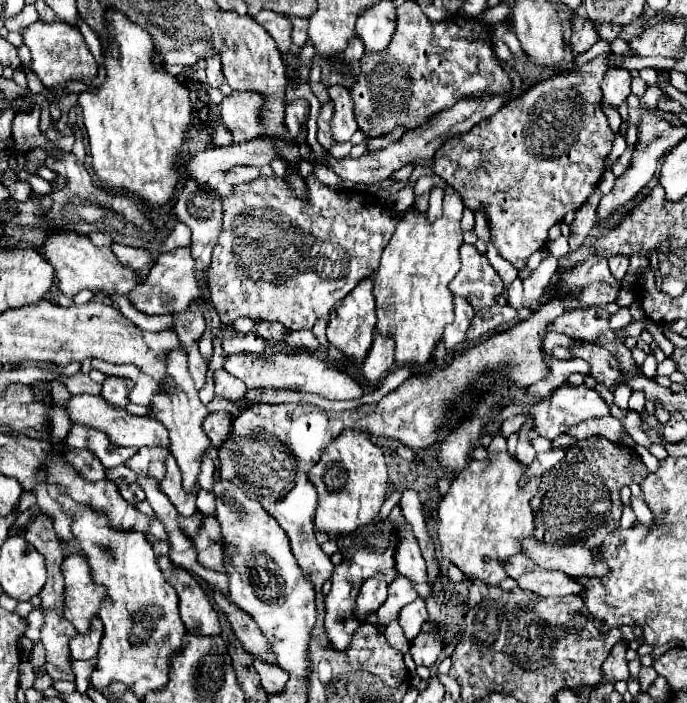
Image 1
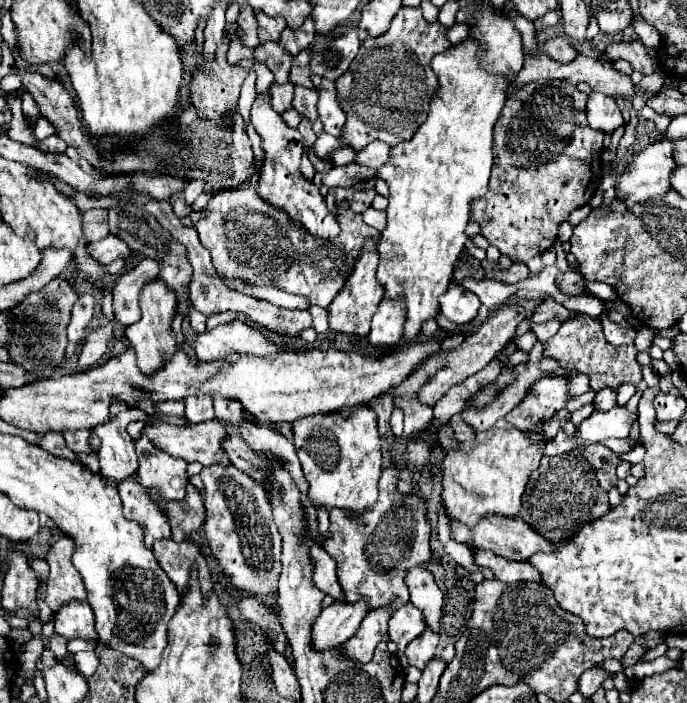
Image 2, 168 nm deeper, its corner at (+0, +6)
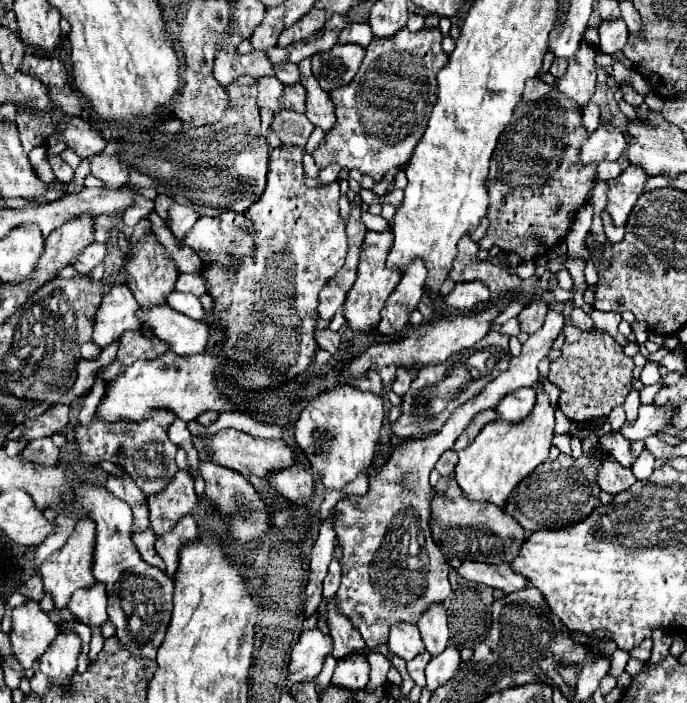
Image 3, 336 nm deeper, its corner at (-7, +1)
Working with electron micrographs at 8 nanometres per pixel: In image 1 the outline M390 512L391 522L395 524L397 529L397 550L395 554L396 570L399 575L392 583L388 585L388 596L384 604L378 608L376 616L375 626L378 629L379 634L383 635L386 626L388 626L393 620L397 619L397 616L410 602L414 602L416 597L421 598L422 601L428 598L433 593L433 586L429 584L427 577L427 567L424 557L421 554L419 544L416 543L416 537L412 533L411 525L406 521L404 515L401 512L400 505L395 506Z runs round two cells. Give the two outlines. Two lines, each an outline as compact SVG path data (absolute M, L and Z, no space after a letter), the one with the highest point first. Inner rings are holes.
M400 505L390 512L391 522L397 529L397 550L395 554L396 570L400 576L413 582L417 597L422 601L433 593L433 586L429 584L427 567L421 554L416 537L412 533L411 525L401 512Z
M397 575L396 579L388 585L386 601L378 608L377 612L375 612L378 617L375 626L379 634L383 635L386 626L397 619L400 610L402 610L406 604L414 602L416 597L417 593L413 582L404 578L404 576Z

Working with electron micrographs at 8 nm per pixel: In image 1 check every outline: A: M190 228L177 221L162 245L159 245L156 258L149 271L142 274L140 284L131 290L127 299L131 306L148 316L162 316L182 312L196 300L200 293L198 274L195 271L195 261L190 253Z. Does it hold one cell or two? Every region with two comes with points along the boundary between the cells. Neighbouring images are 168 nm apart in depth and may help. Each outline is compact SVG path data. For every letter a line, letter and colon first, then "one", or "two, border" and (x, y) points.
A: two, border (188, 247), (176, 247), (158, 255)

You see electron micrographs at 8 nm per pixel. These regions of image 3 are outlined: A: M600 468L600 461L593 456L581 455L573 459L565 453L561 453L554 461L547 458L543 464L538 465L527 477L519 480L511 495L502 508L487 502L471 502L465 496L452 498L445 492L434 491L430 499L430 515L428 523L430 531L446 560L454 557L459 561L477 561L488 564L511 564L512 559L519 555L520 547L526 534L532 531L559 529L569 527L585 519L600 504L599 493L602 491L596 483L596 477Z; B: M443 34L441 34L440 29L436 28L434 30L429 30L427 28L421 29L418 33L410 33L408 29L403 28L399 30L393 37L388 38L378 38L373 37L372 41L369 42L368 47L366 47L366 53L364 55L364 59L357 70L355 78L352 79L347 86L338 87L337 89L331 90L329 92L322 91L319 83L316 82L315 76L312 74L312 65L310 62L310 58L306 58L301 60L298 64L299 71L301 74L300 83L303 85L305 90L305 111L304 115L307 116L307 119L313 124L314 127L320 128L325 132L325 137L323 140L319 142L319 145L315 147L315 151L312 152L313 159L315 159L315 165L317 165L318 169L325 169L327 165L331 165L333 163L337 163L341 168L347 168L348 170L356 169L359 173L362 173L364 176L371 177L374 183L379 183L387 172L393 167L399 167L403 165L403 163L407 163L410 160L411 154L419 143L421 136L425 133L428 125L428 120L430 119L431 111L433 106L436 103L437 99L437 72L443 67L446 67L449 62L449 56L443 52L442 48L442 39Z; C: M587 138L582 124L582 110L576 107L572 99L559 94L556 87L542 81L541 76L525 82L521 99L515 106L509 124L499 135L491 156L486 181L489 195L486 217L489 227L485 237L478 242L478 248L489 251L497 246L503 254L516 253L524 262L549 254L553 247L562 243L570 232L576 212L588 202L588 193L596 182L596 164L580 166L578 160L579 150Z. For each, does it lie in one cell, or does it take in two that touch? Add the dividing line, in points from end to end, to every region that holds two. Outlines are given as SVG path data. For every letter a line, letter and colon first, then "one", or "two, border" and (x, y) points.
A: two, border (501, 508), (514, 520), (527, 532)
B: two, border (328, 92), (327, 97), (331, 102), (335, 119), (330, 129), (325, 132)
C: one

